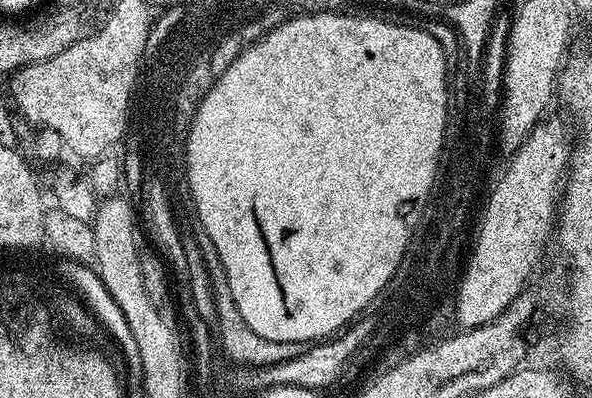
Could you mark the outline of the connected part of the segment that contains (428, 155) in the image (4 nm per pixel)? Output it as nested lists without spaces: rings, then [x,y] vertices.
[[[366,19],[363,22],[300,22],[294,30],[282,32],[278,46],[261,46],[235,70],[230,70],[228,80],[220,84],[217,98],[211,99],[210,106],[204,108],[202,122],[196,124],[192,140],[198,207],[193,213],[203,213],[204,229],[219,253],[236,306],[245,323],[258,336],[272,341],[314,344],[337,335],[373,303],[409,246],[442,152],[447,119],[448,71],[444,52],[440,44],[432,40],[429,29],[417,30],[414,26],[402,25],[401,21]]]

